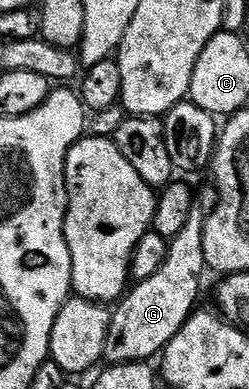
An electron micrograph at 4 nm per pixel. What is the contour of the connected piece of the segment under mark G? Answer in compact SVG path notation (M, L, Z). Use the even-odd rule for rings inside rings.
M208 183L201 193L199 190L193 196L190 219L186 219L186 227L182 227L182 231L178 231L178 235L169 240L166 263L162 263L162 268L150 279L135 282L111 310L112 322L106 335L108 365L151 362L151 357L159 358L170 339L174 339L174 335L182 331L182 327L197 308L200 284L203 283L204 273L208 269L204 232L208 215L215 205L216 186Z

